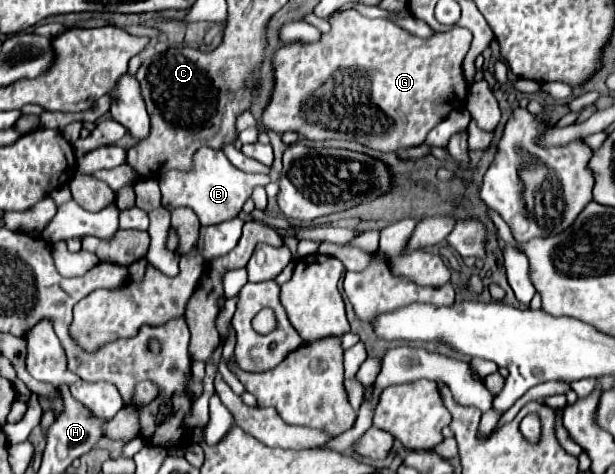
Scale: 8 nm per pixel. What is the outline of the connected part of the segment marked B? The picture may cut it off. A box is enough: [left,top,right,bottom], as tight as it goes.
[159,147,257,225]

